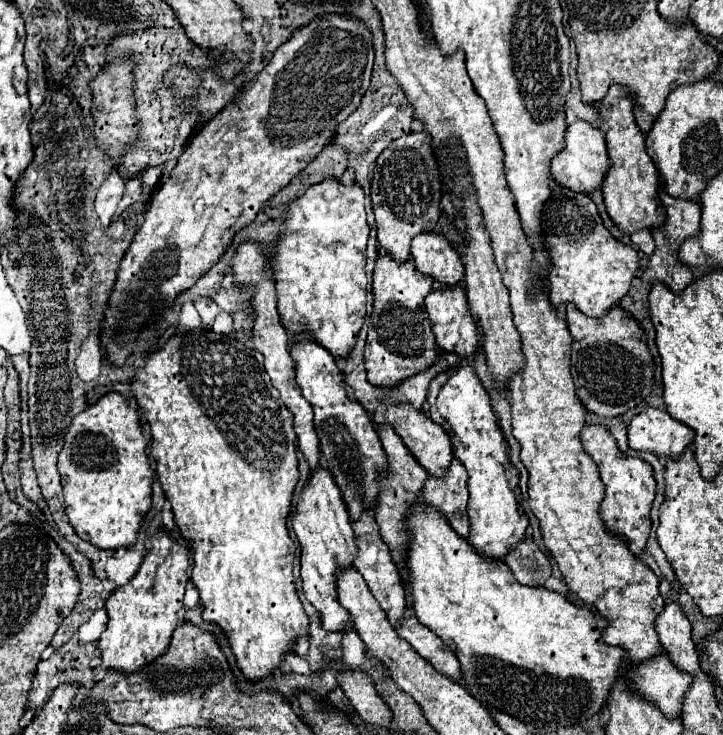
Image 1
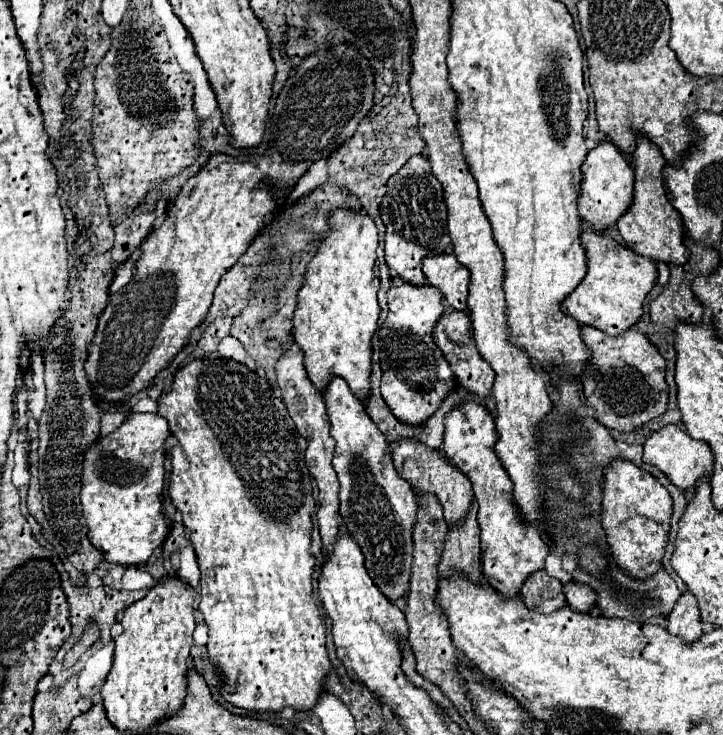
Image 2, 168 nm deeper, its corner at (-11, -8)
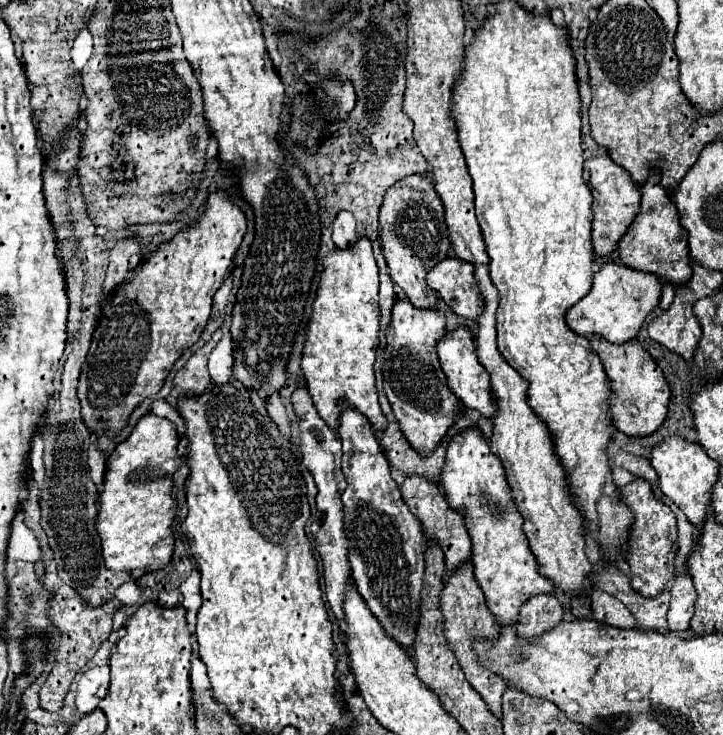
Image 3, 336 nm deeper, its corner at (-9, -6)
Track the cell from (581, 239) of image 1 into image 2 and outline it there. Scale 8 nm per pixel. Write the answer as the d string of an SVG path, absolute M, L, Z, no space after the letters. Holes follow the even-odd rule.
M586 220L580 222L582 234L580 242L586 250L588 272L576 290L562 302L562 312L578 320L580 324L590 324L608 336L618 336L632 328L642 316L642 306L656 282L656 262L634 254L630 248L618 244L606 232L598 232Z

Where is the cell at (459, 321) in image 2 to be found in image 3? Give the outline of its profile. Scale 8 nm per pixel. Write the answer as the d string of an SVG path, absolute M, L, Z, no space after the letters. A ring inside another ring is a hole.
M464 326L456 328L454 332L448 332L438 342L438 356L440 356L440 368L446 374L448 386L462 400L462 404L470 410L478 410L480 416L484 416L484 418L494 418L498 406L494 406L494 392L490 386L490 374L478 362L476 344L474 344L472 334Z

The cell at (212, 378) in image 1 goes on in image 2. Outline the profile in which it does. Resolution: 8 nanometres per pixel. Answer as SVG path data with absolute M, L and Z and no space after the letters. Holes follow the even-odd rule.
M196 358L184 368L180 368L174 376L170 392L164 392L158 398L158 414L164 416L170 424L172 436L178 440L178 444L172 448L172 472L170 472L170 498L172 504L182 514L184 526L190 532L190 542L196 550L198 564L200 564L200 604L198 608L204 614L204 622L208 624L208 656L212 664L222 672L226 686L222 688L222 696L246 710L274 710L280 712L284 706L292 706L296 710L310 710L316 704L316 698L320 694L324 678L330 670L330 660L326 652L326 626L324 618L320 616L320 610L316 604L312 604L312 572L314 572L314 556L310 554L310 532L312 532L312 520L310 514L314 510L314 498L312 498L312 484L310 484L310 472L304 464L304 452L306 452L306 440L298 436L298 430L282 402L280 392L270 384L270 380L258 376L256 370L250 370L246 364L240 364L236 360L228 358Z

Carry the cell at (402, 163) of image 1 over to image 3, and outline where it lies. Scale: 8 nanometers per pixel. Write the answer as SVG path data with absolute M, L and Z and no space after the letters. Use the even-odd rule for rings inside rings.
M408 176L396 182L384 196L380 208L380 226L382 226L382 252L390 268L392 280L406 292L408 300L416 308L436 308L438 296L426 284L426 274L434 264L446 258L450 240L444 222L442 200L438 198L432 182L420 176Z

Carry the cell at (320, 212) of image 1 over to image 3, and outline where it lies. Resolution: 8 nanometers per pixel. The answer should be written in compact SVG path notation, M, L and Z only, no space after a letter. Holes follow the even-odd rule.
M360 238L346 250L332 250L324 258L324 274L316 292L316 300L312 306L312 320L308 326L308 338L304 346L302 358L302 372L306 378L308 392L312 402L320 414L320 418L338 432L340 412L346 410L344 406L356 408L360 414L368 418L374 432L384 432L388 420L384 418L378 394L376 394L376 378L374 378L374 360L378 348L378 330L380 330L380 310L378 310L378 266L372 256L372 244L366 238Z

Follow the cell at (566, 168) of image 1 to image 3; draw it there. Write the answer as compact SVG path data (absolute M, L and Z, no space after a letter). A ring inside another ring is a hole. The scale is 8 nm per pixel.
M608 154L604 156L592 156L584 162L586 172L586 184L592 190L594 196L594 226L592 226L592 242L598 256L608 256L618 248L618 242L622 240L622 234L630 228L630 222L634 222L638 210L640 210L640 188L634 186L630 174L612 162Z

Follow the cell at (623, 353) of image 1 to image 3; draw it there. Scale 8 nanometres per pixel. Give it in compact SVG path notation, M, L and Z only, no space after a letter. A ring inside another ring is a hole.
M592 336L590 346L600 356L600 362L610 380L612 396L608 404L614 426L626 436L650 436L656 432L666 418L670 402L670 386L658 364L650 358L638 340L630 340L626 344L610 344L604 338Z

